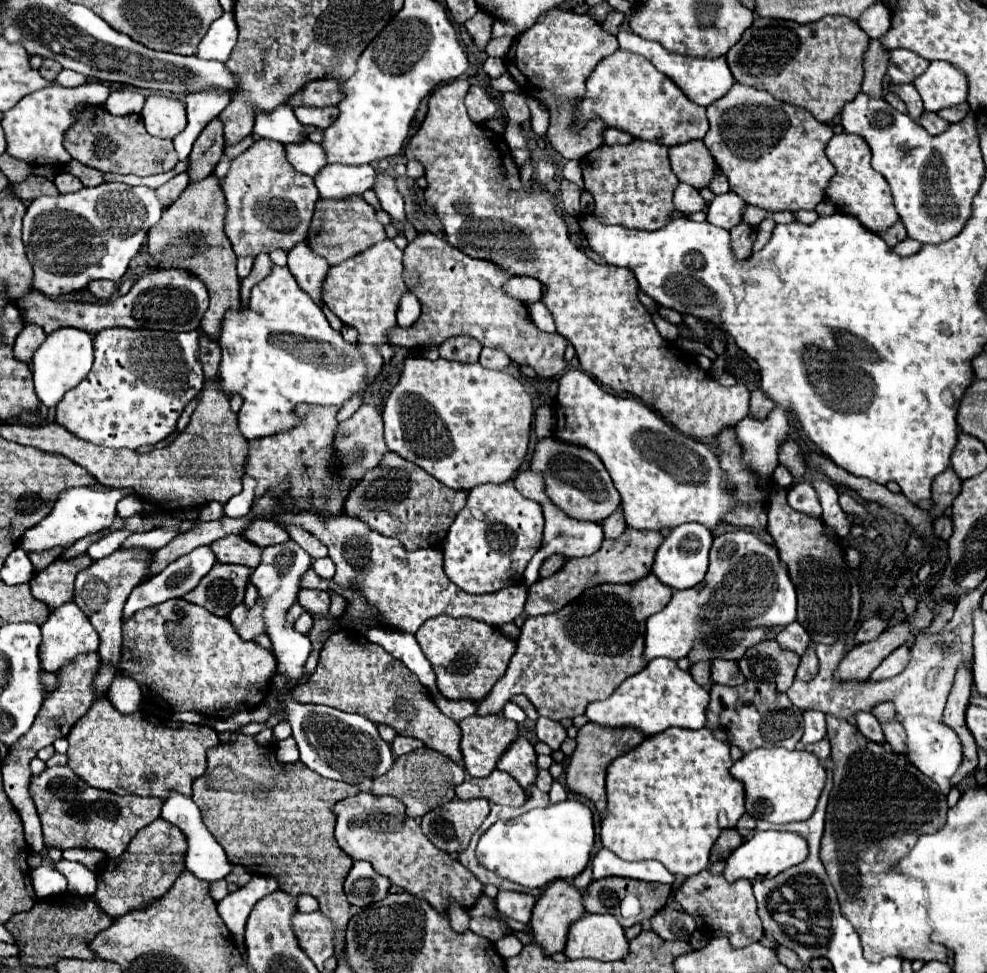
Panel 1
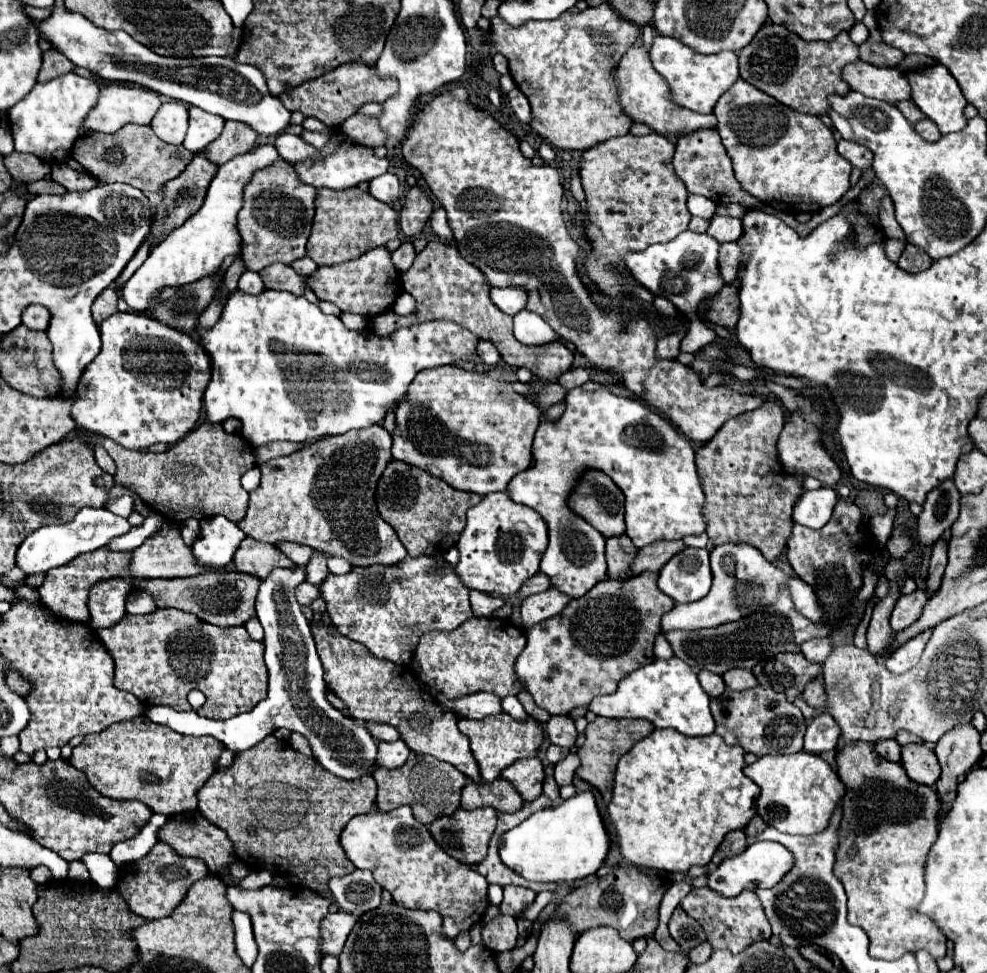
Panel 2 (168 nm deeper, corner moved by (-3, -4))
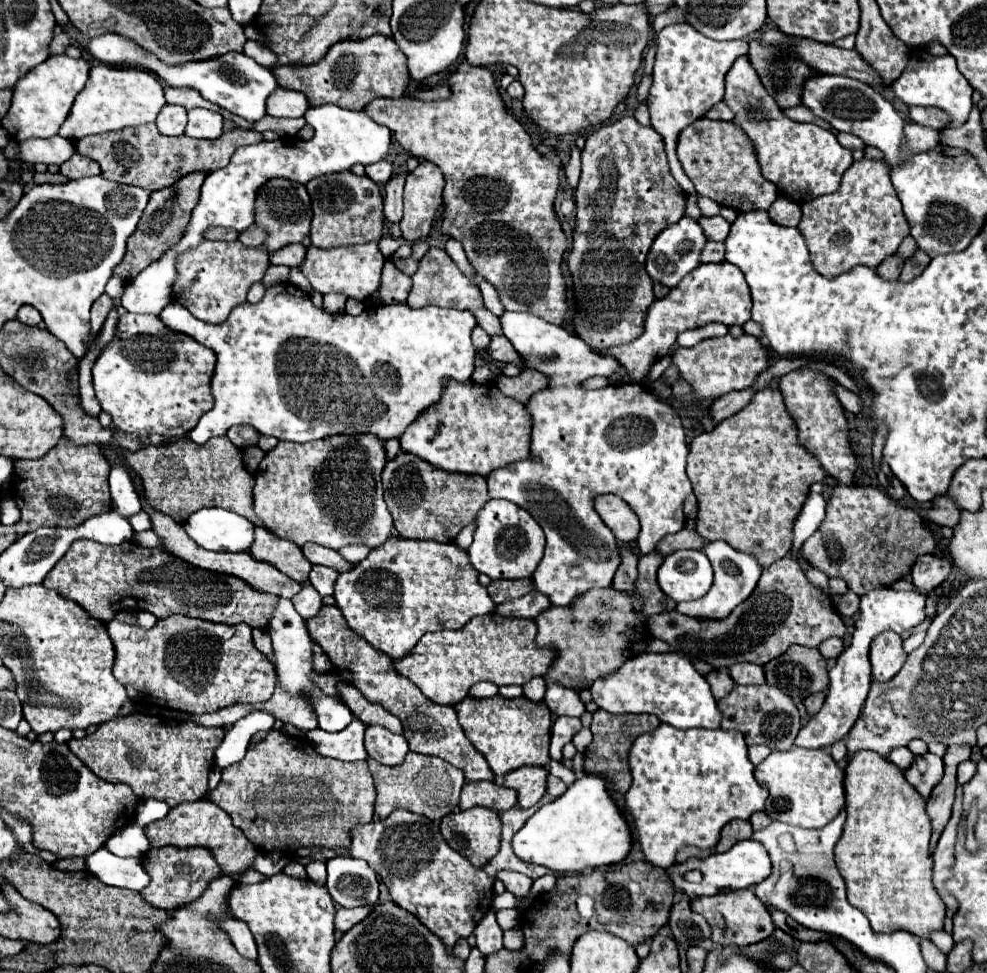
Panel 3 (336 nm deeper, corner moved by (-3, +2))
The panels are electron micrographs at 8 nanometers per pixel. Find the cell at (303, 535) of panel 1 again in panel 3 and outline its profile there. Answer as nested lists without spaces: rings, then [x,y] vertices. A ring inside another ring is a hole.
[[[313,565],[309,575],[309,585],[313,585],[321,597],[327,597],[327,595],[333,595],[333,585],[337,577],[339,573],[335,569],[325,565]]]

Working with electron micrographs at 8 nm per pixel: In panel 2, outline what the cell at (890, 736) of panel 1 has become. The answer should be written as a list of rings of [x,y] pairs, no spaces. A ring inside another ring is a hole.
[[[909,743],[901,747],[901,765],[913,781],[923,785],[933,785],[941,773],[935,753],[925,745],[917,745],[917,743]]]

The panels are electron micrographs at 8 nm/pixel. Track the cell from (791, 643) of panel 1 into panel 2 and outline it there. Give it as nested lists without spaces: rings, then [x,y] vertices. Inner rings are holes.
[[[809,639],[809,641],[801,643],[799,651],[811,663],[823,663],[827,659],[827,655],[831,653],[831,643],[827,639]]]

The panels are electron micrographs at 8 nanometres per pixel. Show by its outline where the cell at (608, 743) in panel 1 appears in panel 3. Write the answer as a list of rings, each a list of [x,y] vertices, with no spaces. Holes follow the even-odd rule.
[[[597,709],[593,713],[593,723],[591,723],[591,731],[593,731],[593,741],[591,745],[587,747],[587,753],[585,755],[585,763],[583,763],[583,769],[587,773],[593,773],[593,775],[603,775],[607,777],[609,781],[615,783],[615,789],[619,793],[625,793],[629,789],[629,785],[633,783],[633,777],[631,777],[631,769],[629,769],[629,749],[633,745],[633,741],[647,733],[647,731],[653,731],[661,725],[661,721],[655,717],[655,715],[633,715],[633,713],[625,713],[625,715],[611,715],[603,709]]]

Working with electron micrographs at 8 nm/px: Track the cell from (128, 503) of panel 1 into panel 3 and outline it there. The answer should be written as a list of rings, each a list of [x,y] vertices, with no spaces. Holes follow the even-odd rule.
[[[139,511],[139,515],[131,515],[129,523],[131,523],[131,527],[133,527],[135,533],[151,529],[151,521],[149,521],[149,515],[145,511]]]

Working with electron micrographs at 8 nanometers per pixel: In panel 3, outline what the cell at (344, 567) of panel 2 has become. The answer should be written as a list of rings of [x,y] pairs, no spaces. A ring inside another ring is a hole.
[[[349,545],[349,547],[343,547],[339,553],[351,563],[359,563],[371,553],[371,549],[365,549],[365,545]]]

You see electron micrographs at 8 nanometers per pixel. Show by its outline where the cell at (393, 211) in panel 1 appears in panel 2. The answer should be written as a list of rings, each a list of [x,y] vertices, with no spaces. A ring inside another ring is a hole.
[[[385,173],[381,177],[375,177],[371,183],[369,183],[369,193],[385,203],[385,205],[393,205],[397,199],[399,199],[399,193],[401,193],[401,187],[399,187],[399,181],[393,173]]]

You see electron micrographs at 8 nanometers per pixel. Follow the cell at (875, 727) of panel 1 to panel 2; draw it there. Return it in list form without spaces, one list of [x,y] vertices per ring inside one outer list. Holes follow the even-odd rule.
[[[879,739],[873,747],[889,761],[899,761],[901,759],[901,745],[895,739]]]

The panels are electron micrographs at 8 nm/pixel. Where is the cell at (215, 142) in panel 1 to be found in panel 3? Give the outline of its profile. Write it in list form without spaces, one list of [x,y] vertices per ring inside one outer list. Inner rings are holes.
[[[191,173],[181,177],[175,185],[155,191],[149,197],[149,205],[145,207],[141,221],[135,229],[135,233],[127,239],[127,251],[125,257],[121,259],[121,263],[113,269],[115,275],[119,275],[125,283],[133,281],[147,265],[151,265],[153,261],[157,261],[167,249],[171,249],[185,233],[187,225],[189,225],[189,217],[191,211],[195,209],[195,205],[199,203],[199,191],[203,185],[205,175],[203,173]]]

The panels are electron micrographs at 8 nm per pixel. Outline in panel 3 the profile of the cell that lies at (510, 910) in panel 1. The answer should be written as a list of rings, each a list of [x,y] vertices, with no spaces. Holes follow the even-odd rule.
[[[499,871],[497,873],[497,879],[505,885],[505,889],[509,893],[513,893],[515,897],[525,897],[529,893],[529,887],[531,887],[531,879],[527,875],[521,875],[521,873],[515,873],[515,871]]]

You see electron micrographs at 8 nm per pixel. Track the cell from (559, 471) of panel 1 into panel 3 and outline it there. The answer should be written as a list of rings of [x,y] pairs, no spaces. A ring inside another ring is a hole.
[[[601,495],[595,501],[595,511],[601,515],[601,519],[605,521],[605,525],[609,529],[613,529],[615,537],[621,543],[629,543],[635,541],[639,535],[639,519],[633,513],[633,509],[615,495]]]

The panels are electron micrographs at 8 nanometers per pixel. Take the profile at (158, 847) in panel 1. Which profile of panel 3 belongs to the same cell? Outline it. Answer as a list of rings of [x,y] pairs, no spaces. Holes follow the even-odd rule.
[[[205,847],[149,849],[149,853],[143,857],[143,867],[151,875],[151,883],[141,891],[141,895],[145,897],[147,903],[169,911],[195,901],[205,893],[213,879],[223,875],[221,867],[215,863],[215,857]]]

